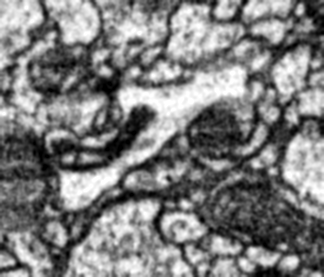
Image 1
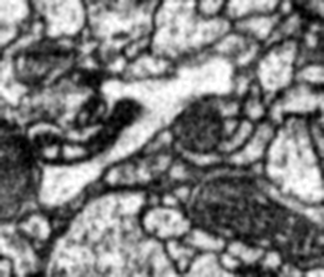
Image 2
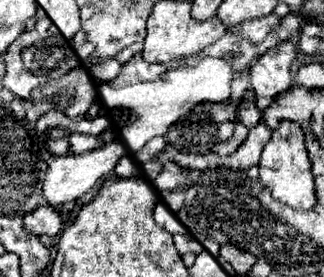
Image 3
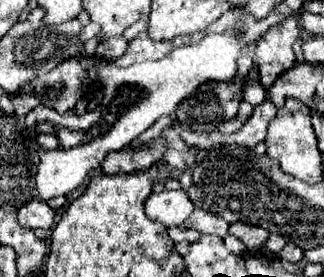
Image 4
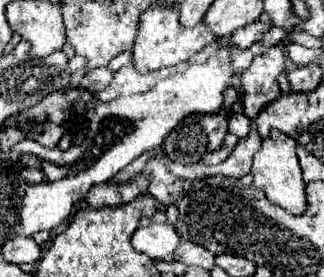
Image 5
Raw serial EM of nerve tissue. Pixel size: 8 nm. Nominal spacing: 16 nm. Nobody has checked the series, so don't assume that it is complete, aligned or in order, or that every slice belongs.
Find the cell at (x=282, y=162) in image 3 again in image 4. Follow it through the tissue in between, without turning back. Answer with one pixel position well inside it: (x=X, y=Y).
(x=291, y=140)

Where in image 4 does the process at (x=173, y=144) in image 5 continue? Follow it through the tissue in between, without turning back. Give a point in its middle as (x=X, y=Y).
(x=216, y=102)

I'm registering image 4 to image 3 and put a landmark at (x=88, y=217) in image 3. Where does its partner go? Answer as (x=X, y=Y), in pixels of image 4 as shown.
(x=79, y=212)

